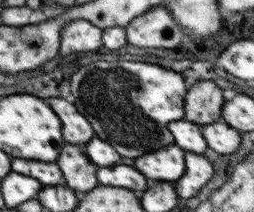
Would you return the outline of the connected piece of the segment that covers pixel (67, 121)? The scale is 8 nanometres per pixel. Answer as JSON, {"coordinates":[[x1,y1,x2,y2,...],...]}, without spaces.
{"coordinates":[[48,99,46,103,62,119,64,141,68,141,72,145,82,145,94,137,92,125,78,113,78,109,72,103,68,103,66,99]]}

